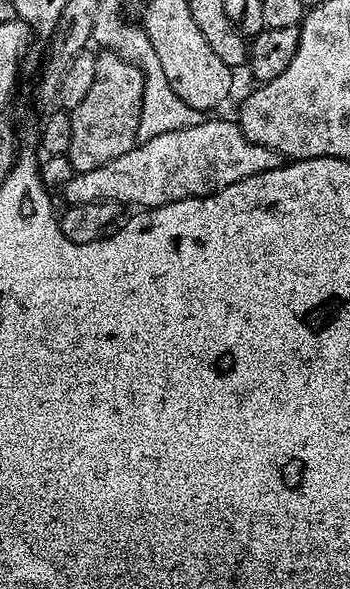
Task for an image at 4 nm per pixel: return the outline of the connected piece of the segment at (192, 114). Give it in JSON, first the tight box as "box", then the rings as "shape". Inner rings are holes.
{"box":[112,26,207,143],"shape":[[[125,26],[113,34],[112,53],[119,54],[134,62],[143,76],[143,108],[139,112],[138,143],[151,140],[151,136],[163,136],[163,132],[175,132],[183,128],[191,128],[195,124],[203,124],[207,120],[206,111],[191,108],[191,104],[183,104],[179,96],[175,96],[175,88],[167,84],[167,76],[163,76],[163,64],[159,64],[159,56],[155,56],[155,48],[145,35],[144,29]]]}

